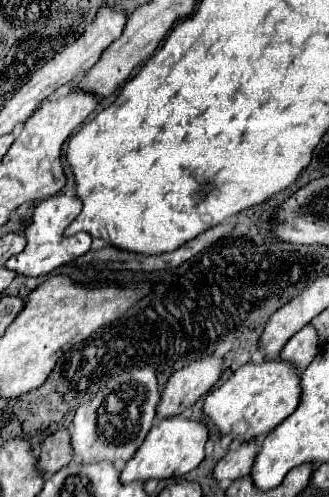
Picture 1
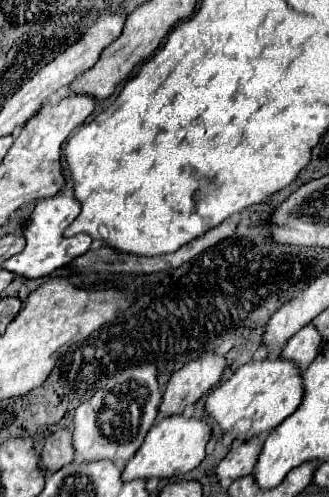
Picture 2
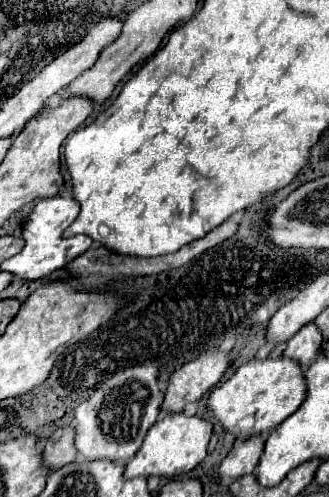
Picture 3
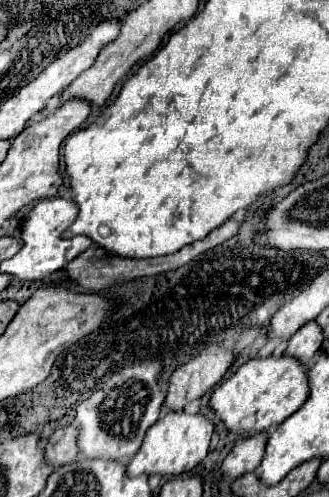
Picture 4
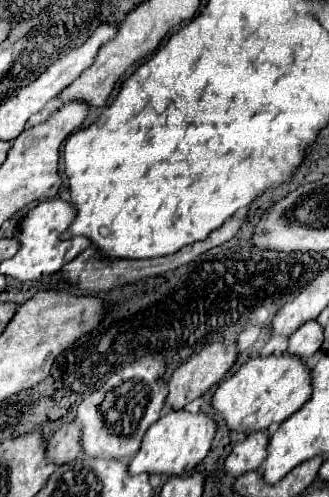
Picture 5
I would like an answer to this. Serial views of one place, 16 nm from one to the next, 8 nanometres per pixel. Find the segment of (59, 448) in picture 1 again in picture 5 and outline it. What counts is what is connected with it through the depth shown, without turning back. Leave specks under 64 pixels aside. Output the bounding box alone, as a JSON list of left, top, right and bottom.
[46,424,80,466]

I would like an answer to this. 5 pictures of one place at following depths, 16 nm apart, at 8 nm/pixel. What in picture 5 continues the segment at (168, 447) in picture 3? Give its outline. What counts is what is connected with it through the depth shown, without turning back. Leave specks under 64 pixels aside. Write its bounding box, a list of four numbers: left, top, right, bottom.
[128,410,216,476]

